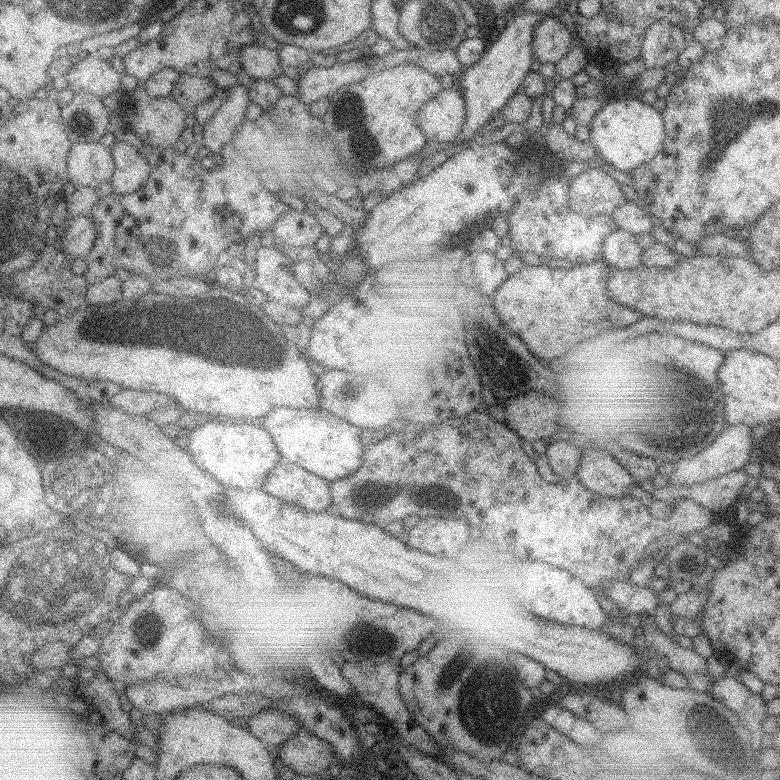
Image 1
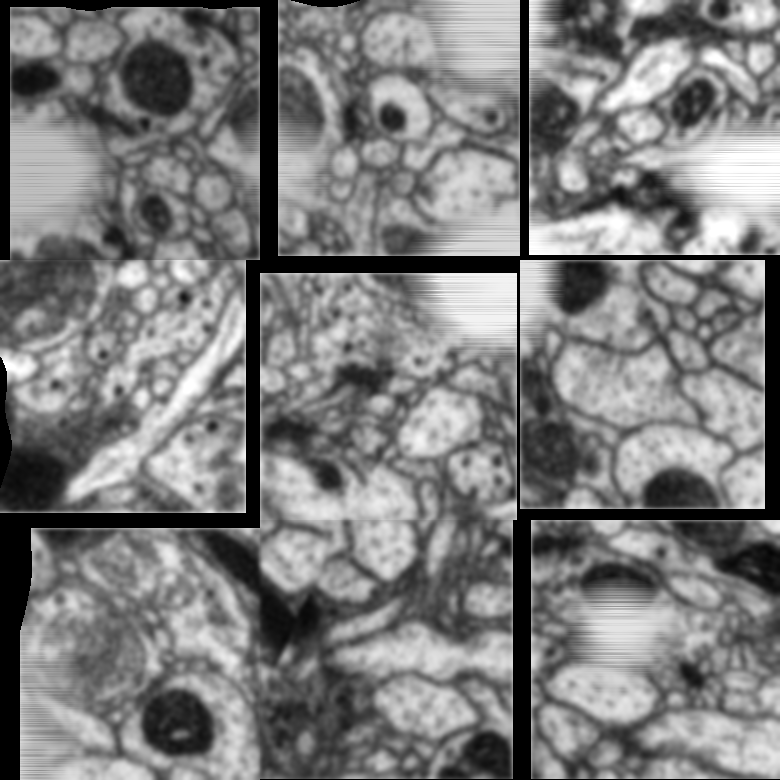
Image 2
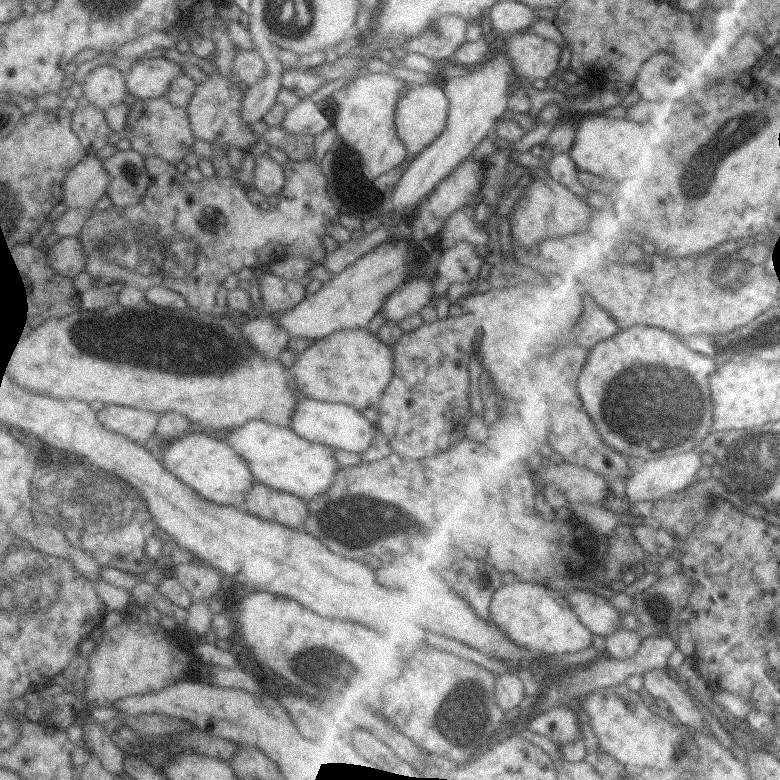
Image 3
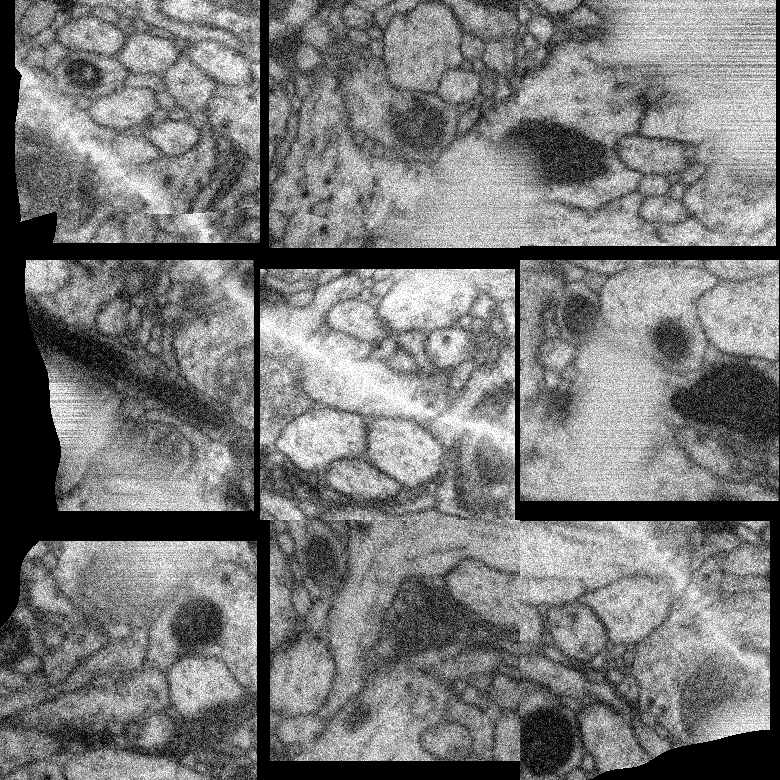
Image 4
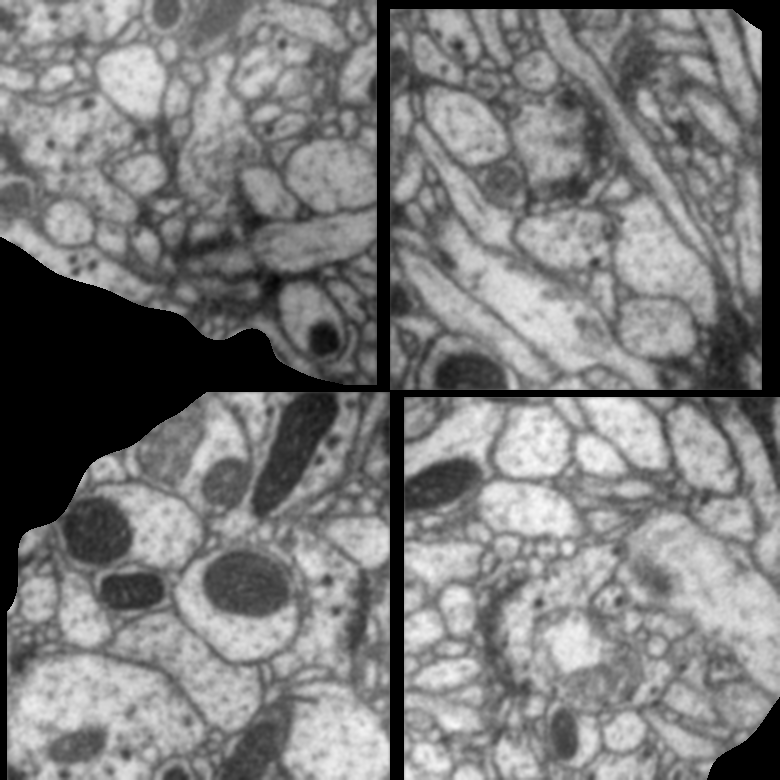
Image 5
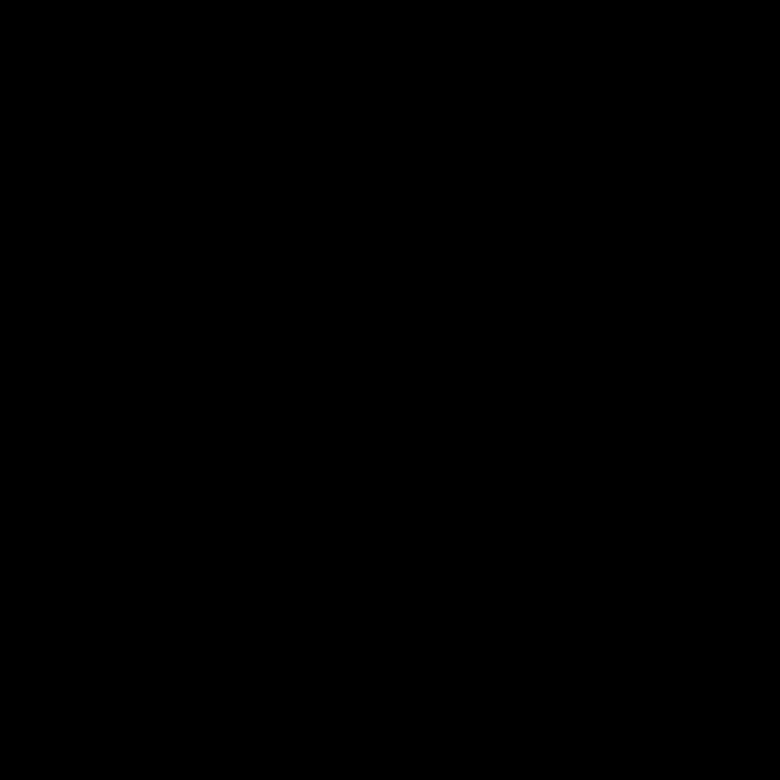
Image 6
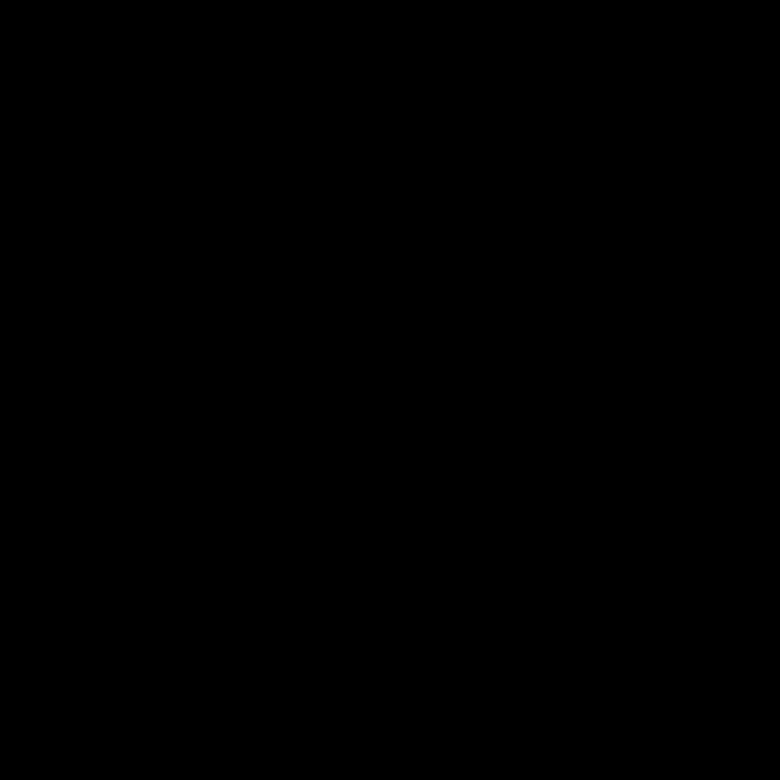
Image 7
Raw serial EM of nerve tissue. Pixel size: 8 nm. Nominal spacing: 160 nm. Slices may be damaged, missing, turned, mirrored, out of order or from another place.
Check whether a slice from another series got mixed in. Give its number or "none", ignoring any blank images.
none

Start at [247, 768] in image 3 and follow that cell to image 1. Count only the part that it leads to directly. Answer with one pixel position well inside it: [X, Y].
[308, 755]

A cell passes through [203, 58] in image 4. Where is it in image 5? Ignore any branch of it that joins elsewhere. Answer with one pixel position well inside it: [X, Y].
[457, 606]

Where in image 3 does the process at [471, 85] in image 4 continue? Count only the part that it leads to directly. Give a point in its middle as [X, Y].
[422, 116]

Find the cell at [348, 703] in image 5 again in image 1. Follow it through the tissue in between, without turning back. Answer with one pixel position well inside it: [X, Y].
[553, 309]

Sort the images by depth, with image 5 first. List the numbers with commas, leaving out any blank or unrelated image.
5, 3, 1, 2, 4

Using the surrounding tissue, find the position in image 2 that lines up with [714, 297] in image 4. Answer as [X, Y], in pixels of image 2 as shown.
[730, 469]

